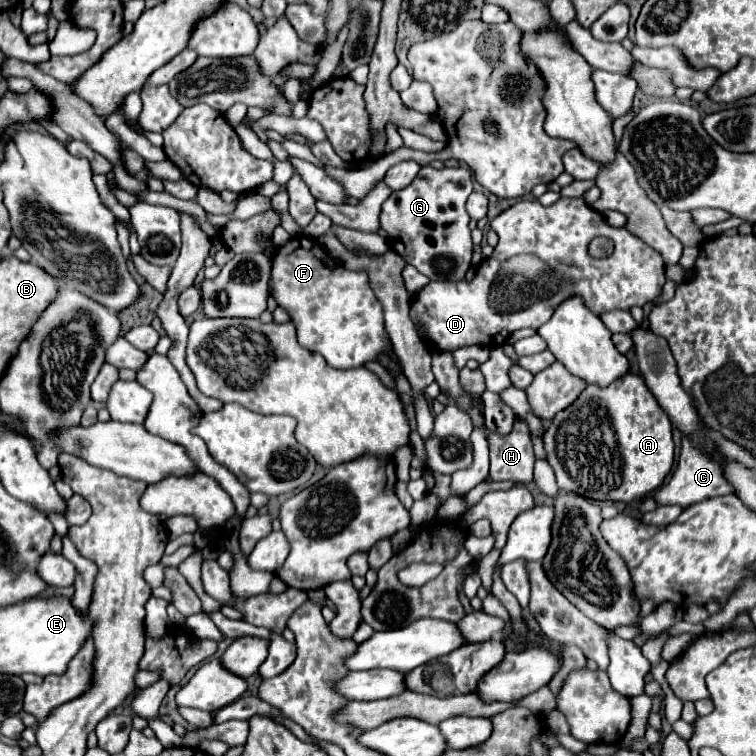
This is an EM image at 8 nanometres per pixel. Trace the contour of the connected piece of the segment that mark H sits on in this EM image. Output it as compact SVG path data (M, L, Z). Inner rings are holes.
M516 418L508 436L490 434L490 478L528 484L532 480L534 450L528 424Z

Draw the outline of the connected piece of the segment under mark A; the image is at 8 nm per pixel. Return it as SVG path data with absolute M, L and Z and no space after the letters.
M626 374L612 382L608 388L586 386L574 404L558 412L544 432L544 450L548 464L556 474L558 488L576 492L590 500L634 502L652 494L662 486L666 474L674 464L672 424L666 412L658 406L654 394L646 388L644 380L636 374Z

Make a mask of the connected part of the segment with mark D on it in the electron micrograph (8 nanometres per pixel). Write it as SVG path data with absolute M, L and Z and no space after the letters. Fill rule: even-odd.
M560 198L552 206L542 206L538 200L522 200L496 216L490 222L490 228L500 240L494 248L494 254L478 266L472 282L428 282L412 302L410 316L416 324L420 322L424 326L426 336L436 350L452 352L470 344L480 344L486 348L502 346L514 330L538 330L552 318L554 310L572 296L580 296L586 308L596 316L602 316L610 310L630 310L632 306L642 308L660 294L666 282L666 264L662 256L646 246L640 238L632 236L628 230L608 226L606 218L590 208L582 198ZM594 236L606 236L614 240L614 252L608 258L596 260L588 256L588 244Z

